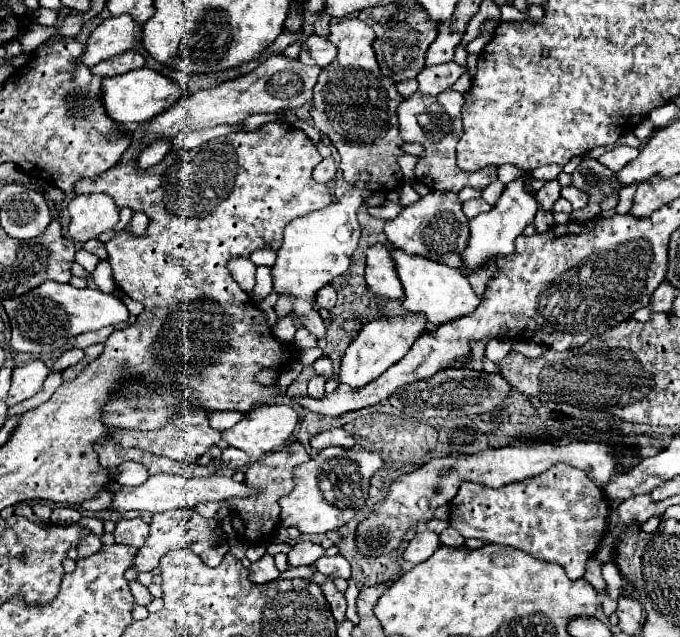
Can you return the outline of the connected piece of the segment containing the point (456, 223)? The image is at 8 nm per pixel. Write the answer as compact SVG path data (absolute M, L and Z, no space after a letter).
M430 191L420 201L404 207L404 211L398 217L386 221L384 235L392 247L402 249L408 255L420 255L454 267L462 273L470 271L462 261L462 251L466 249L470 235L468 219L462 213L462 201L452 191Z

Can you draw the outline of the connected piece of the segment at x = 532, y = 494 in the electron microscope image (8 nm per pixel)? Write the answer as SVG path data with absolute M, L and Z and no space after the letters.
M556 463L548 471L492 489L480 483L464 483L450 501L450 527L464 537L478 537L530 553L536 559L562 565L570 579L582 579L588 557L594 555L606 535L610 505L602 489L584 471Z

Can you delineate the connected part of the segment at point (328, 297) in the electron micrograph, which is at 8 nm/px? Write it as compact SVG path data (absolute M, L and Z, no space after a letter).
M332 285L322 287L322 289L318 291L316 303L318 303L318 307L322 307L322 309L330 311L330 309L334 307L334 303L336 303L336 291L334 291L334 287L332 287Z

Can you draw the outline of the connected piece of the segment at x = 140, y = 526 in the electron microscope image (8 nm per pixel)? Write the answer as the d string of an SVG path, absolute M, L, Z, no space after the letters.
M120 519L116 523L116 529L114 529L112 535L114 535L116 543L134 545L134 547L140 549L144 545L144 541L146 541L148 531L150 531L150 527L142 519Z

